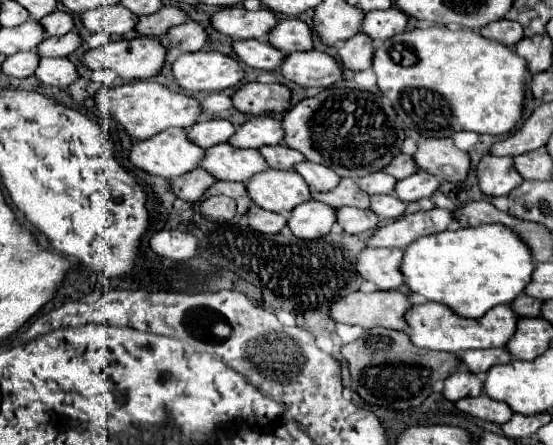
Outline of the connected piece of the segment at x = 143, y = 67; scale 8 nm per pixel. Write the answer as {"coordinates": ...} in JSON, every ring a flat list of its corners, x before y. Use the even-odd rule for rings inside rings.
{"coordinates":[[134,37,134,39,122,39,122,41,108,41,106,45,98,47,98,49,90,49,88,53,82,55,82,63,86,67,90,67,92,71,96,69,110,69,116,75,124,77,124,79,150,79,156,77,168,57,168,47,164,47,158,39,150,39,150,37]]}

